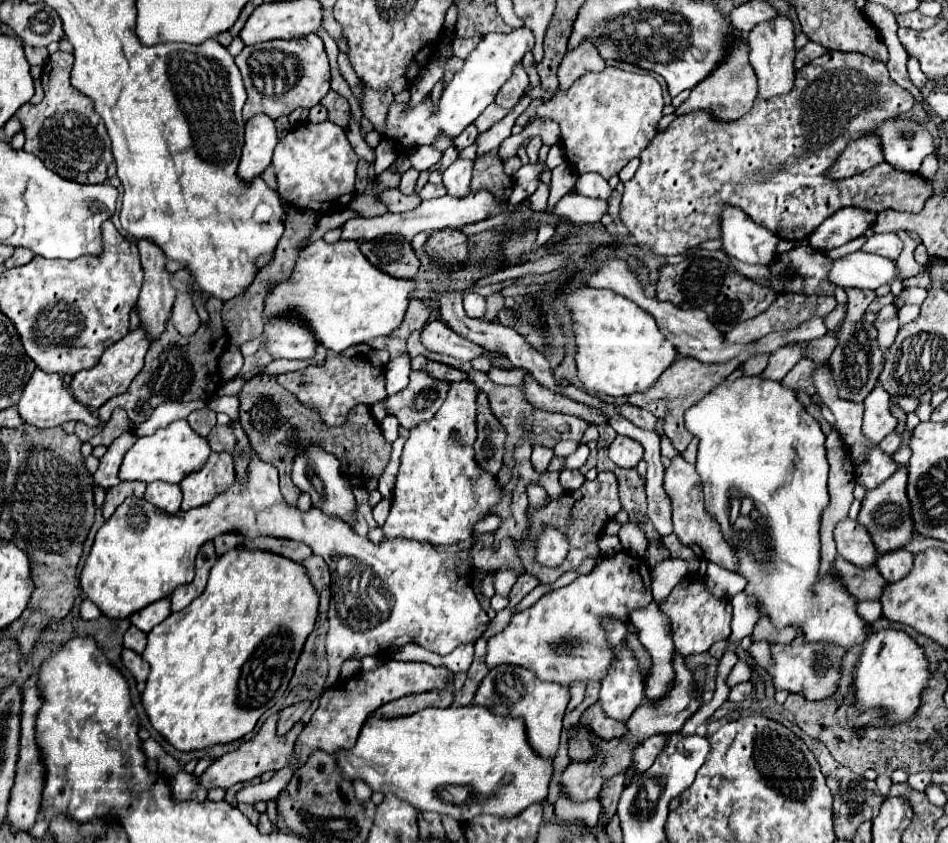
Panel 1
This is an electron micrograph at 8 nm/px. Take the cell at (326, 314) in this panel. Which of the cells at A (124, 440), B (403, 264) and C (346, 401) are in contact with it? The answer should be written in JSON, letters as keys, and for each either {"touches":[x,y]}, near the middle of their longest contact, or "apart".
{"A":"apart","B":{"touches":[378,267]},"C":{"touches":[333,350]}}

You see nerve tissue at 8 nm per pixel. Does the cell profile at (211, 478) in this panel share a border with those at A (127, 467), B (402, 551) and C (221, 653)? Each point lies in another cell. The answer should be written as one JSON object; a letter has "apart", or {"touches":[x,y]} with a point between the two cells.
{"A":{"touches":[196,470]},"B":{"touches":[209,501]},"C":"apart"}

